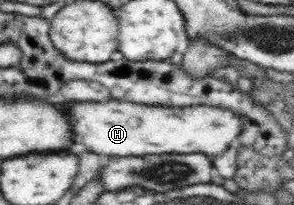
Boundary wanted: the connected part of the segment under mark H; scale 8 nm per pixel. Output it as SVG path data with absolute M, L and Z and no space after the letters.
M100 102L100 104L70 104L66 108L74 142L82 144L100 156L150 156L150 154L201 153L210 158L221 156L230 146L236 145L242 130L242 118L227 108L208 104L176 108L164 104L140 102Z

